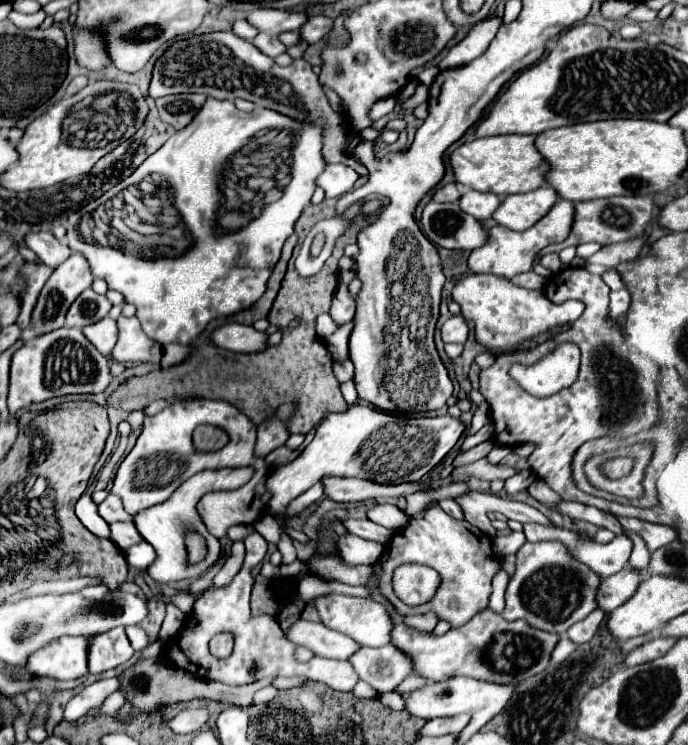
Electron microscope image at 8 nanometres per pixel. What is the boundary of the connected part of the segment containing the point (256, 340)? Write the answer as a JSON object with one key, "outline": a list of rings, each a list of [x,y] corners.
{"outline":[[[224,324],[216,328],[208,340],[230,352],[262,352],[266,350],[266,334],[244,324]]]}

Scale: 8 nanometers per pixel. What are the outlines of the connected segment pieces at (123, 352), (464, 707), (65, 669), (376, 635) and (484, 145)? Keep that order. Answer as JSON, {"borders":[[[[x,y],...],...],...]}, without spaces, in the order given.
{"borders":[[[[118,318],[118,342],[112,350],[114,360],[118,362],[154,362],[158,364],[162,358],[162,346],[152,342],[140,328],[138,318]]],[[[450,678],[446,682],[428,682],[422,690],[416,690],[412,694],[404,694],[406,698],[406,710],[418,718],[440,718],[440,716],[456,716],[456,714],[470,714],[472,726],[482,728],[486,722],[490,722],[512,698],[516,690],[516,684],[494,684],[494,682],[482,682],[474,678]]],[[[62,636],[28,658],[26,670],[56,680],[76,680],[88,674],[90,638]]],[[[328,594],[314,600],[316,610],[320,614],[320,620],[324,626],[338,630],[342,634],[348,634],[362,646],[386,646],[390,644],[390,634],[394,628],[394,622],[386,610],[384,604],[378,604],[374,600],[366,598],[354,598],[354,596],[342,596],[342,594]]],[[[510,134],[510,136],[476,138],[472,142],[462,144],[450,154],[450,164],[454,168],[456,182],[470,186],[478,192],[492,192],[498,196],[530,192],[544,186],[550,164],[536,150],[534,140],[536,136]]]]}

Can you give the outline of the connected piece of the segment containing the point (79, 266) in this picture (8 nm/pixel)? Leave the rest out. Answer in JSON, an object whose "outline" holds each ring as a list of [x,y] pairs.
{"outline":[[[78,252],[70,254],[70,258],[66,262],[62,262],[52,272],[52,276],[48,278],[48,282],[44,284],[44,288],[42,288],[42,292],[38,296],[38,302],[36,302],[34,310],[32,310],[32,322],[30,322],[32,332],[34,334],[46,334],[50,330],[62,328],[64,326],[64,316],[66,316],[70,304],[74,302],[74,298],[80,292],[90,288],[90,284],[92,284],[92,272],[90,272],[90,266],[88,266],[86,258],[82,254],[78,254]]]}

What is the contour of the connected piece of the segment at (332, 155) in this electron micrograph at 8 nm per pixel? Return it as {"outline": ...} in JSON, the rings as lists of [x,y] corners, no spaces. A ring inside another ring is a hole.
{"outline":[[[212,32],[202,36],[188,36],[188,38],[176,40],[162,54],[162,58],[158,58],[154,66],[150,90],[148,90],[152,98],[180,94],[180,92],[200,92],[218,100],[244,98],[262,108],[278,110],[280,114],[290,116],[298,122],[320,126],[322,140],[324,140],[324,148],[322,148],[324,162],[326,164],[342,162],[354,168],[360,176],[368,174],[364,164],[360,164],[356,158],[344,152],[348,120],[330,106],[316,74],[312,72],[312,66],[306,60],[294,60],[290,66],[282,68],[272,58],[262,54],[252,42],[238,38],[234,32]]]}

